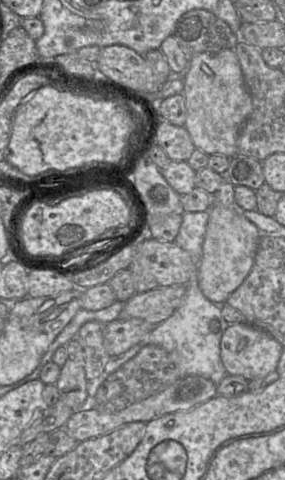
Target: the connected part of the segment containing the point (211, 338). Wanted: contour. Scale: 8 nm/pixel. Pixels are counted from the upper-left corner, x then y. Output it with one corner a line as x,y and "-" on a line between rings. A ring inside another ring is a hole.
190,280
186,285
186,293
176,311
164,322
154,327
152,332
139,344
155,345
166,350
173,362
180,368
180,377
198,375
219,384
228,374
221,360
220,342
224,331
231,325
222,316
221,306
208,300
198,286
198,282
-
211,320
220,322
220,330
213,333
209,329

